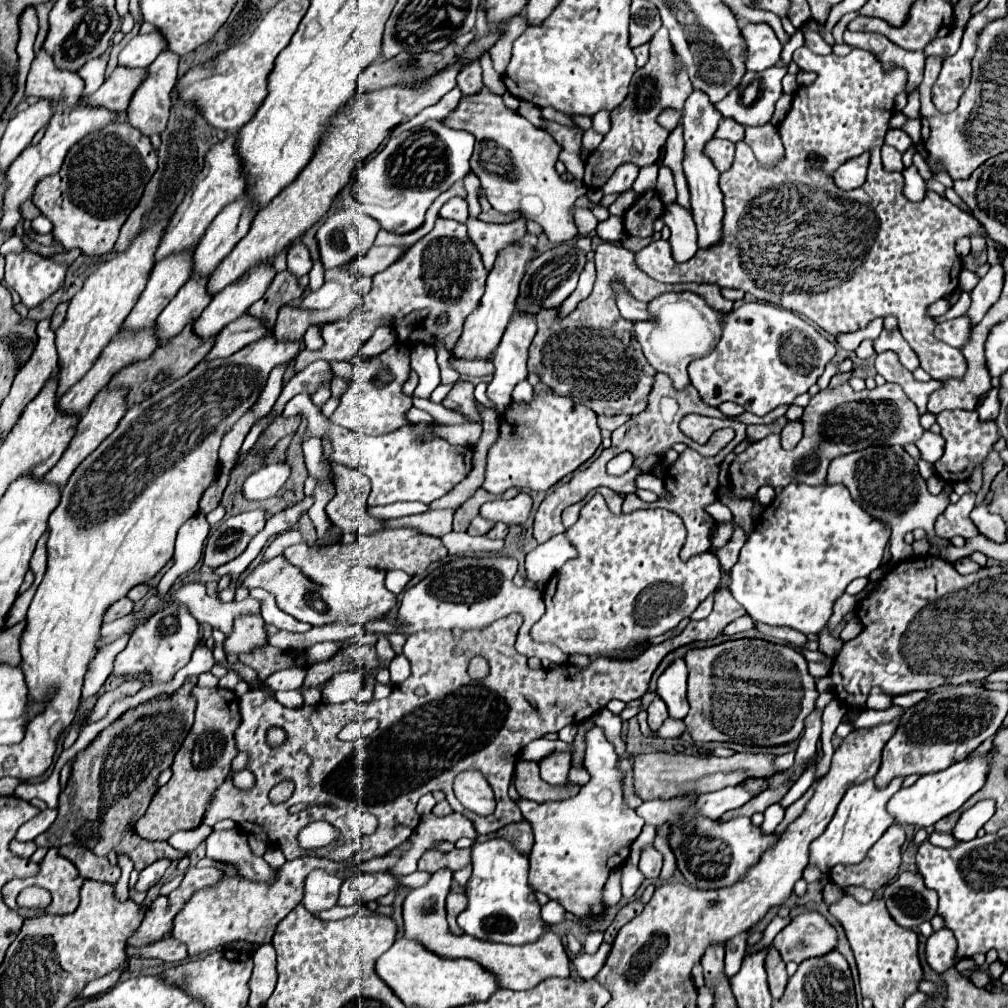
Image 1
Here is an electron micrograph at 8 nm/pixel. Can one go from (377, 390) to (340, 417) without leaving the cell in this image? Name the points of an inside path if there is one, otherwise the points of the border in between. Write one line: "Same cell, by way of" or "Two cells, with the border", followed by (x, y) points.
Same cell, by way of (366, 416)

